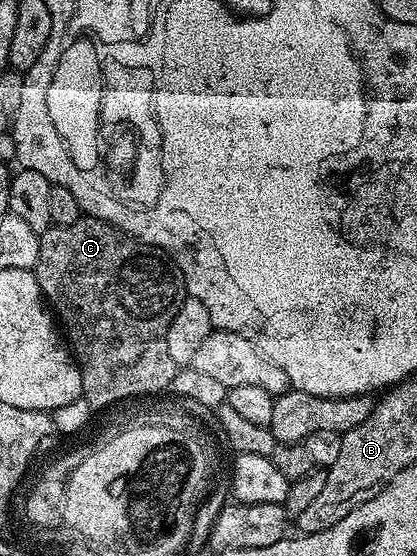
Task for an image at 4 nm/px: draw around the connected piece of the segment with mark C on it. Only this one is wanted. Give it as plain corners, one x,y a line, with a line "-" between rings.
83,216
79,220
75,220
75,224
70,226
52,225
40,234
39,260
35,267
35,273
41,289
41,297
45,299
51,307
52,313
59,319
60,325
63,327
64,337
71,347
71,353
81,373
81,397
105,403
109,402
109,399
117,398
117,395
137,394
137,391
151,393
152,390
155,390
157,393
162,393
168,389
169,385
172,385
173,377
176,376
179,367
167,353
167,328
171,328
171,320
175,320
175,312
179,312
181,303
185,301
187,295
185,292
185,275
170,255
163,250
158,250
156,246
149,246
129,234
124,234
122,230
107,224
103,220

